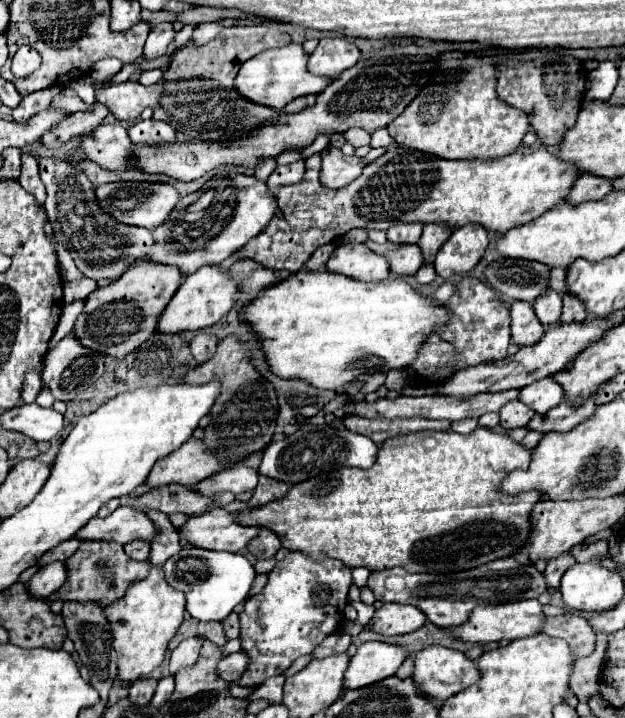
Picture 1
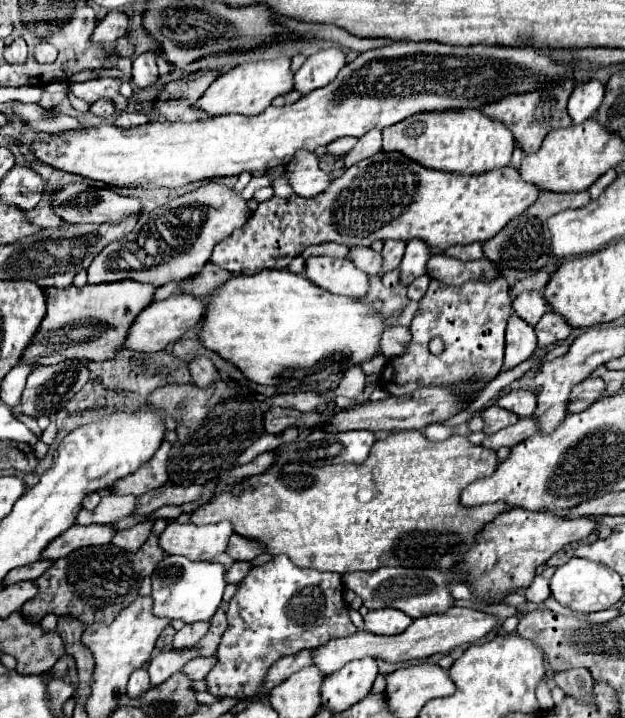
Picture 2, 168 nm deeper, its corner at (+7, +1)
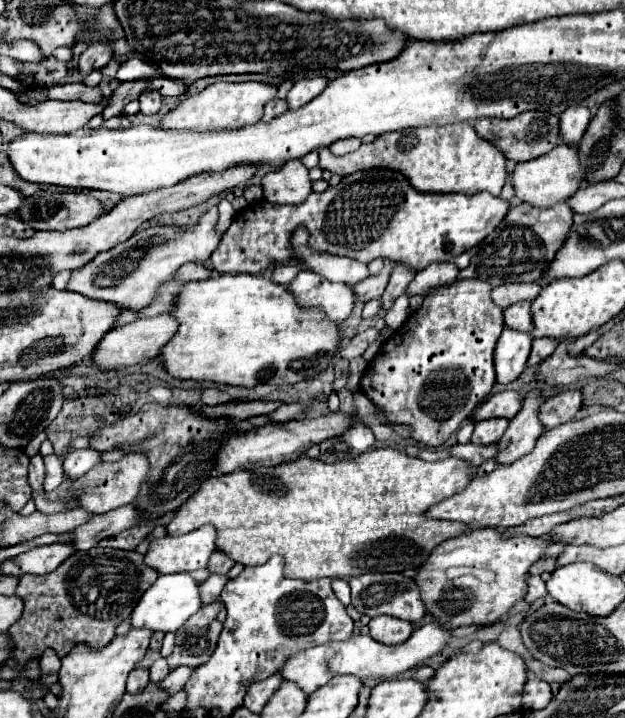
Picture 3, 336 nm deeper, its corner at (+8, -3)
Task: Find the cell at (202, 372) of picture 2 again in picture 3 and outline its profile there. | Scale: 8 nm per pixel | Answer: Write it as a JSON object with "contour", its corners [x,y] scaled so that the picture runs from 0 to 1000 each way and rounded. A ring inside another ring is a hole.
{"contour":[[[333,539],[333,542],[323,542],[323,553],[320,553],[320,556],[323,556],[326,564],[352,564],[352,561],[368,558],[368,550],[365,550],[362,545]]]}

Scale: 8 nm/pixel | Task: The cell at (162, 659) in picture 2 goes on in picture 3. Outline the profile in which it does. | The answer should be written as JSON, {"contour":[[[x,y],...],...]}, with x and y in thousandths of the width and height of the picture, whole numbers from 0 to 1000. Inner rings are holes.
{"contour":[[[256,915],[256,918],[250,918],[246,926],[240,929],[240,948],[243,948],[243,951],[256,951],[269,937],[272,937],[269,923],[266,923],[266,918]]]}

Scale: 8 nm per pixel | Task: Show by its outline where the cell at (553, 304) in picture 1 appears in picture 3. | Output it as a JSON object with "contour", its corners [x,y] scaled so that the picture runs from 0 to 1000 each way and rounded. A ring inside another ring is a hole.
{"contour":[[[829,419],[829,422],[816,425],[816,428],[806,433],[806,450],[810,450],[810,455],[816,455],[816,458],[848,464],[851,455],[854,455],[851,433],[848,433],[848,419]]]}

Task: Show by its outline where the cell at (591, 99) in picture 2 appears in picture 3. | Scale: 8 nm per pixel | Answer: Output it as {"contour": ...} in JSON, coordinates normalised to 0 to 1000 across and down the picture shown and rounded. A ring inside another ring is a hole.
{"contour":[[[915,146],[896,160],[896,188],[902,199],[925,199],[944,171],[944,152],[931,146]]]}

